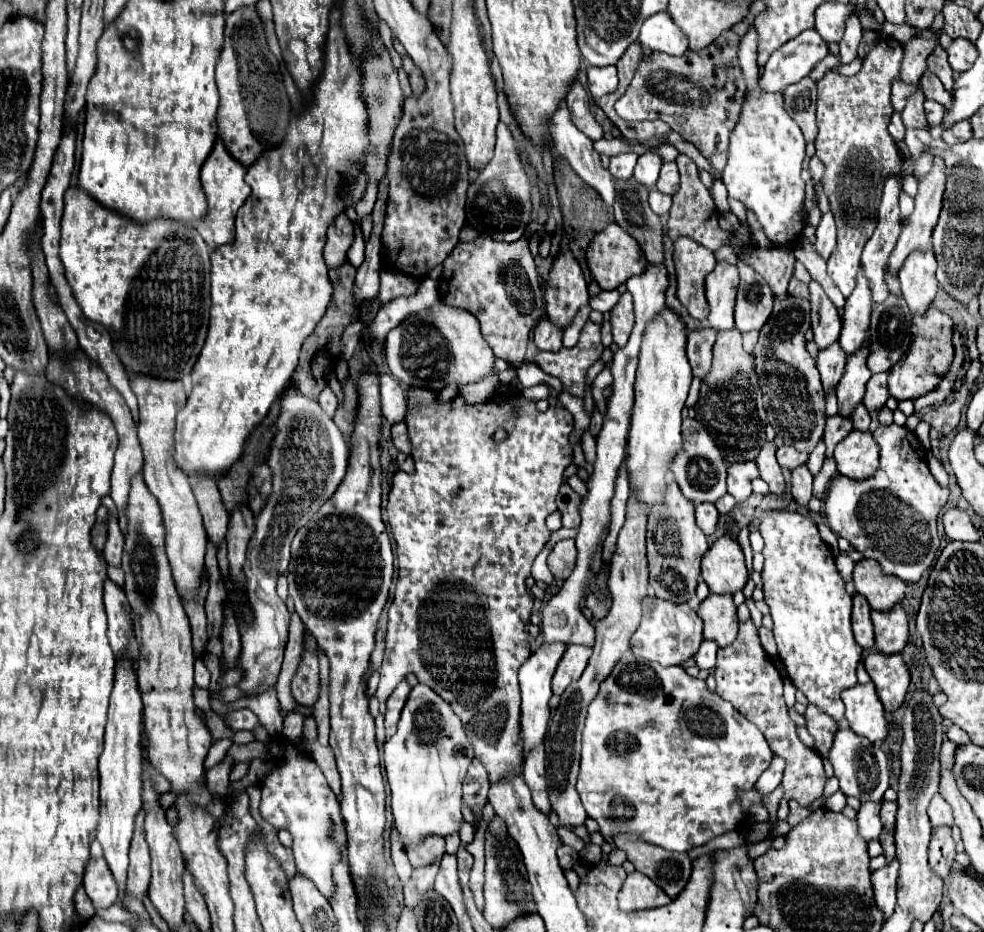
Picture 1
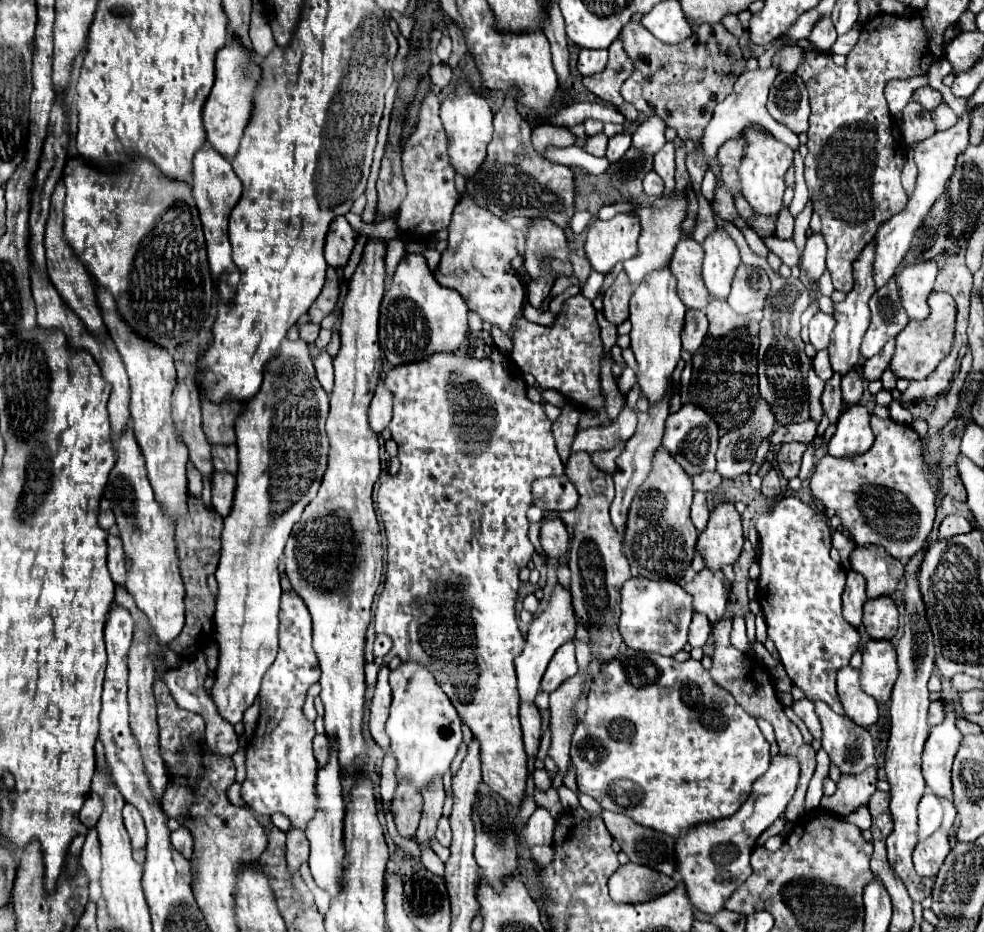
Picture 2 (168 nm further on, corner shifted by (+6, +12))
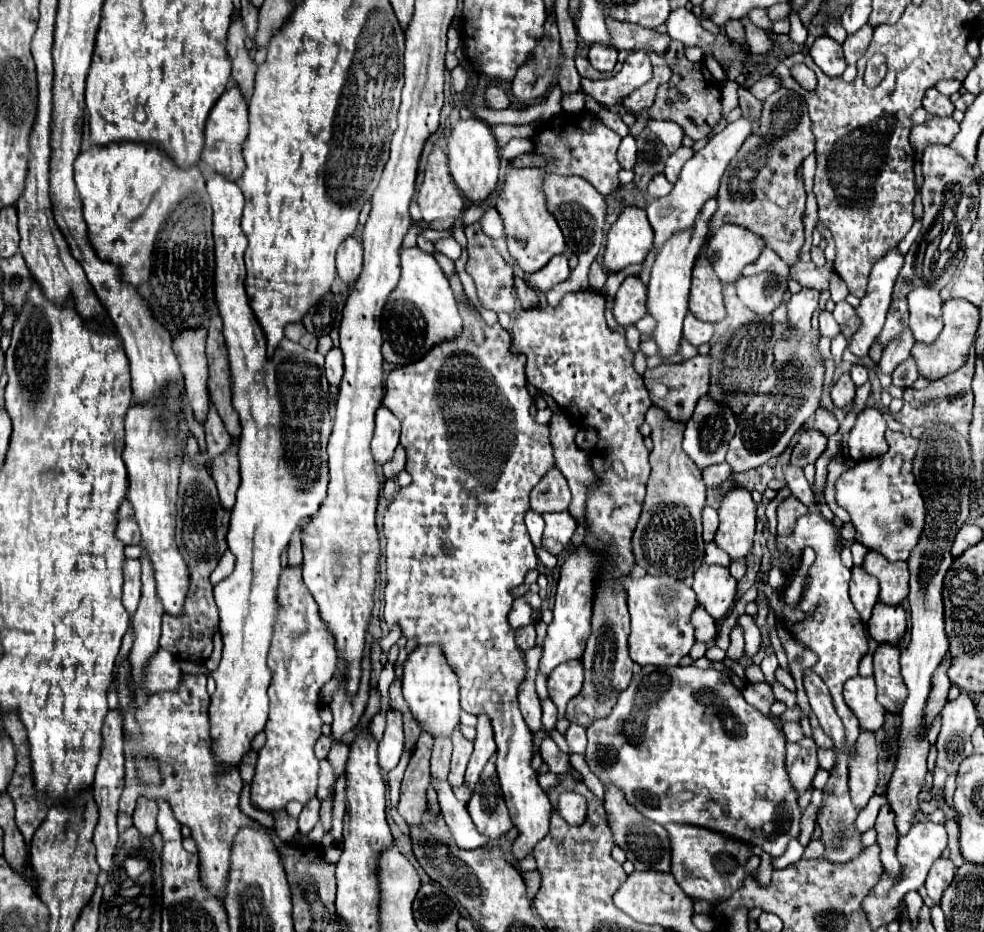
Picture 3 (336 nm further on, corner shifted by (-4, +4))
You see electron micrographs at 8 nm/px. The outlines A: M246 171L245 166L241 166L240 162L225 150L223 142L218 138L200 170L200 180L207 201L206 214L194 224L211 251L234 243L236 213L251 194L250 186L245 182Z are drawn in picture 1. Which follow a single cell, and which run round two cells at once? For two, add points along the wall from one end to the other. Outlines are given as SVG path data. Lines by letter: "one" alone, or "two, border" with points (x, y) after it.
A: one

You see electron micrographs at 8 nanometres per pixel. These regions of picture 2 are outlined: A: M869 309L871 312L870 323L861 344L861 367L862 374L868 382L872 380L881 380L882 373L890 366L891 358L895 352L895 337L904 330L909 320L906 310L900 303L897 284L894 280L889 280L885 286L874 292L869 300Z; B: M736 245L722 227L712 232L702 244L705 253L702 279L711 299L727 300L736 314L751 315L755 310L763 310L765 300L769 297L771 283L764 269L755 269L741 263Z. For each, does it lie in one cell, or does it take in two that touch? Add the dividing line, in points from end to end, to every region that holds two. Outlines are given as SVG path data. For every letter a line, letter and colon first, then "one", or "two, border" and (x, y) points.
A: two, border (894, 339), (891, 338), (872, 357), (862, 360)
B: two, border (741, 263), (734, 272), (727, 299)

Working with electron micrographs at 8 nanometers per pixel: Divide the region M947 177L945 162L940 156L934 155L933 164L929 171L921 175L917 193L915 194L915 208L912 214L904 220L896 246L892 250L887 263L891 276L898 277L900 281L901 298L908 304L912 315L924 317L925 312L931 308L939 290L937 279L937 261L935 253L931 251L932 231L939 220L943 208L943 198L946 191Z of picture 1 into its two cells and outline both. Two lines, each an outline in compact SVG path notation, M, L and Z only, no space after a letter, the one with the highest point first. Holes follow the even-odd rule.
M934 155L933 164L929 171L921 175L917 193L915 194L915 208L912 214L904 220L900 236L896 246L892 250L887 263L887 269L891 276L897 277L904 261L915 251L928 251L933 248L932 231L939 220L940 211L943 208L943 198L946 191L947 177L945 174L945 162L940 156Z
M931 250L912 252L897 277L900 296L908 304L912 315L924 317L939 290L935 253Z

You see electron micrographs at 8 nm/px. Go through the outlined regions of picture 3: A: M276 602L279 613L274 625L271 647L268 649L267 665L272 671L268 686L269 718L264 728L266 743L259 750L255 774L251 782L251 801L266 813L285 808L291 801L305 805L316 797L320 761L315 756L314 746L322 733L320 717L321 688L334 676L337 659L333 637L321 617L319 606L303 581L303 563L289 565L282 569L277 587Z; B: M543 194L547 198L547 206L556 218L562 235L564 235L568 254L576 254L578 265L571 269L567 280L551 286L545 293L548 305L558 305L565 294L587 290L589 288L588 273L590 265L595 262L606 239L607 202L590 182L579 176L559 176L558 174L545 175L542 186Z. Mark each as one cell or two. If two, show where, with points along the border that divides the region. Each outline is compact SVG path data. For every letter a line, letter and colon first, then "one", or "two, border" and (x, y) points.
A: one
B: one

